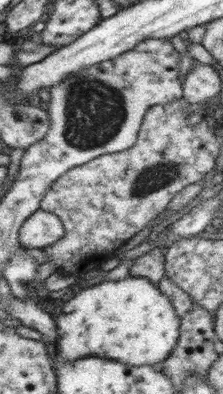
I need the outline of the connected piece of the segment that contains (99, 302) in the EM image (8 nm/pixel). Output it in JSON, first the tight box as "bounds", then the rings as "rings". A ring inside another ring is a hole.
{"bounds":[53,276,181,366],"rings":[[[127,276],[124,280],[99,282],[75,294],[66,295],[53,318],[60,336],[56,360],[61,359],[62,362],[73,362],[78,358],[97,354],[103,358],[115,358],[115,362],[123,362],[128,366],[157,365],[174,351],[181,330],[181,318],[177,315],[175,306],[155,288],[155,284],[142,277]]]}

